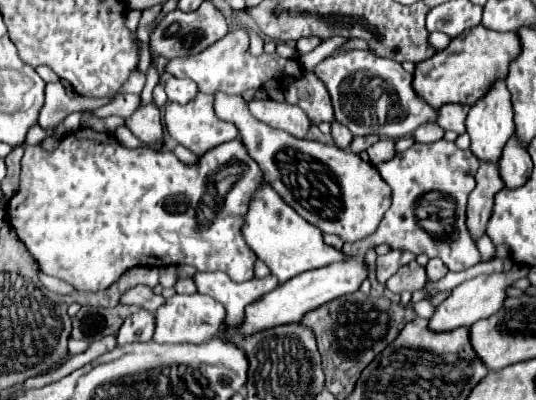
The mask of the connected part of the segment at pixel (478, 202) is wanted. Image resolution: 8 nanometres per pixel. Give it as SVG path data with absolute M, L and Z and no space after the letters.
M480 163L476 173L476 187L472 189L466 205L466 227L474 241L478 241L486 233L486 223L492 213L494 195L504 189L504 183L498 173L498 165Z

